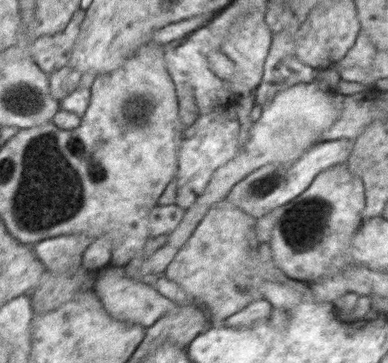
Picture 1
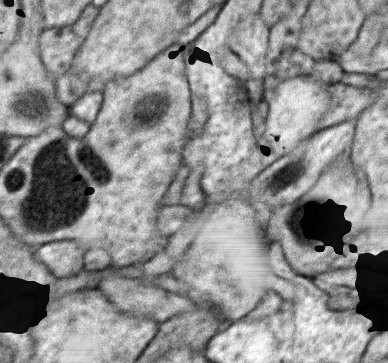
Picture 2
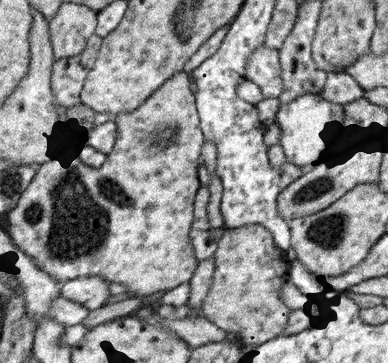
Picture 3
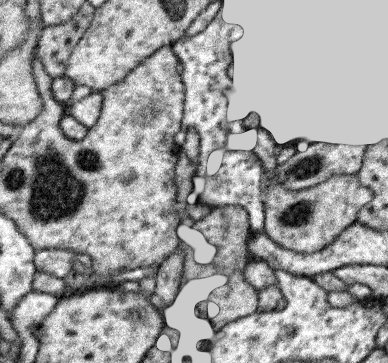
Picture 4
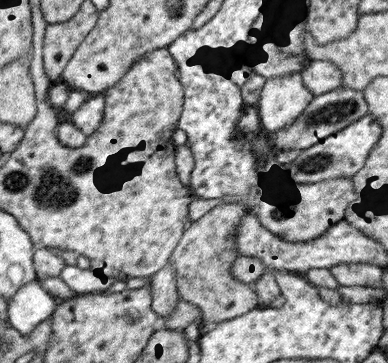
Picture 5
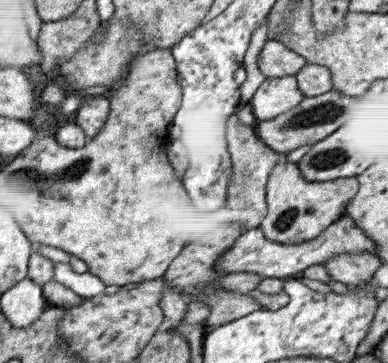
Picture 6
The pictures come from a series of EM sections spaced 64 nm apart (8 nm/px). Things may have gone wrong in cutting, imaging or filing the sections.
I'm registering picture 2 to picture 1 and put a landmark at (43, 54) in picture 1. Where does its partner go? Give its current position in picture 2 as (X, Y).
(48, 51)

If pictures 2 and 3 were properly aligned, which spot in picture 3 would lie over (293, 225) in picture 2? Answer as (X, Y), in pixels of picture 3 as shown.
(316, 239)

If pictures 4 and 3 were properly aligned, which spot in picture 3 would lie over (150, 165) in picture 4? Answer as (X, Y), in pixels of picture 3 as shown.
(170, 191)

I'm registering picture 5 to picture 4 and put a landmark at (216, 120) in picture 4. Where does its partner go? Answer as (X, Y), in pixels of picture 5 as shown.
(216, 121)

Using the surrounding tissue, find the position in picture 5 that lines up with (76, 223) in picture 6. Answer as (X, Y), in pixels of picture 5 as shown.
(78, 220)

